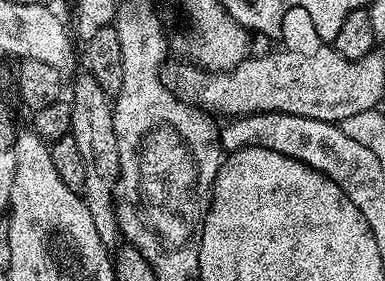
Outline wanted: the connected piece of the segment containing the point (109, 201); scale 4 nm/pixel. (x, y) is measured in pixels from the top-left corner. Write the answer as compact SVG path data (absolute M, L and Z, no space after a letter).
M89 74L77 75L70 84L72 97L72 131L74 146L78 146L78 154L82 154L82 171L86 174L86 182L82 195L90 214L94 218L94 230L98 230L98 238L109 246L121 243L120 223L116 220L116 184L120 180L120 163L118 162L118 138L114 134L113 105L110 97L94 82Z

